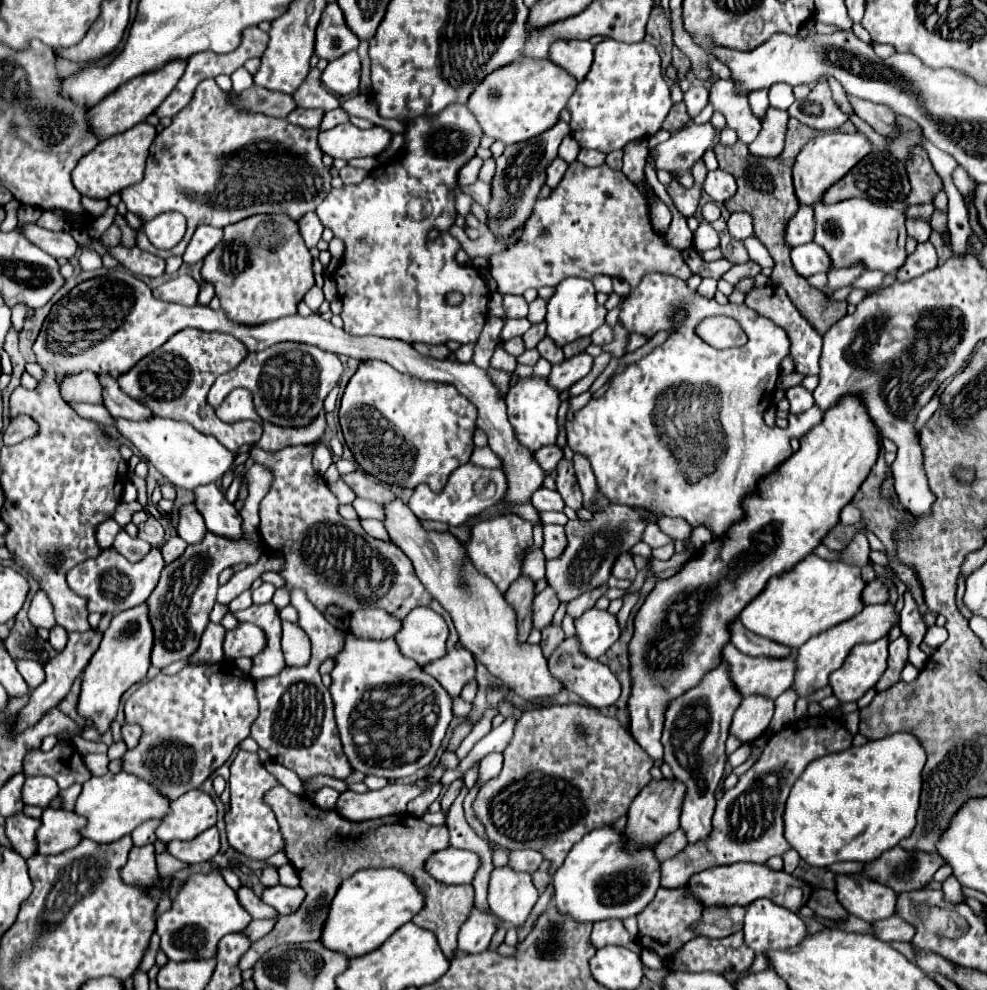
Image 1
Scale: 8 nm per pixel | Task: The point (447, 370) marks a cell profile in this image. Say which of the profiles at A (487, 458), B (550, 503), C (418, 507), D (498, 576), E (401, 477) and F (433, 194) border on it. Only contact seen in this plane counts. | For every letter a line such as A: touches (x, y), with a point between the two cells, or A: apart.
A: touches (495, 455)
B: touches (531, 500)
C: touches (506, 483)
D: touches (520, 518)
E: touches (436, 381)
F: touches (399, 339)

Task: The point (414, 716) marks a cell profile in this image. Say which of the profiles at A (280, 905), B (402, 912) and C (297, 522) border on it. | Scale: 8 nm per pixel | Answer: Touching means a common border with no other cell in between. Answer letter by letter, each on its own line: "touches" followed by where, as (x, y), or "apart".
A: apart
B: apart
C: touches (437, 681)

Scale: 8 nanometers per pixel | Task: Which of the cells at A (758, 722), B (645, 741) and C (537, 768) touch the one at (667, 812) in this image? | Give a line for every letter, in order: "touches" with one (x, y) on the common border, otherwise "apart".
A: apart
B: apart
C: touches (637, 795)

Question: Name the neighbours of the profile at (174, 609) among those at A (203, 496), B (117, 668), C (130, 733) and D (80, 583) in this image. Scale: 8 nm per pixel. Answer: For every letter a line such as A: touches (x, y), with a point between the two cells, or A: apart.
A: touches (224, 538)
B: touches (152, 630)
C: apart
D: touches (157, 583)

